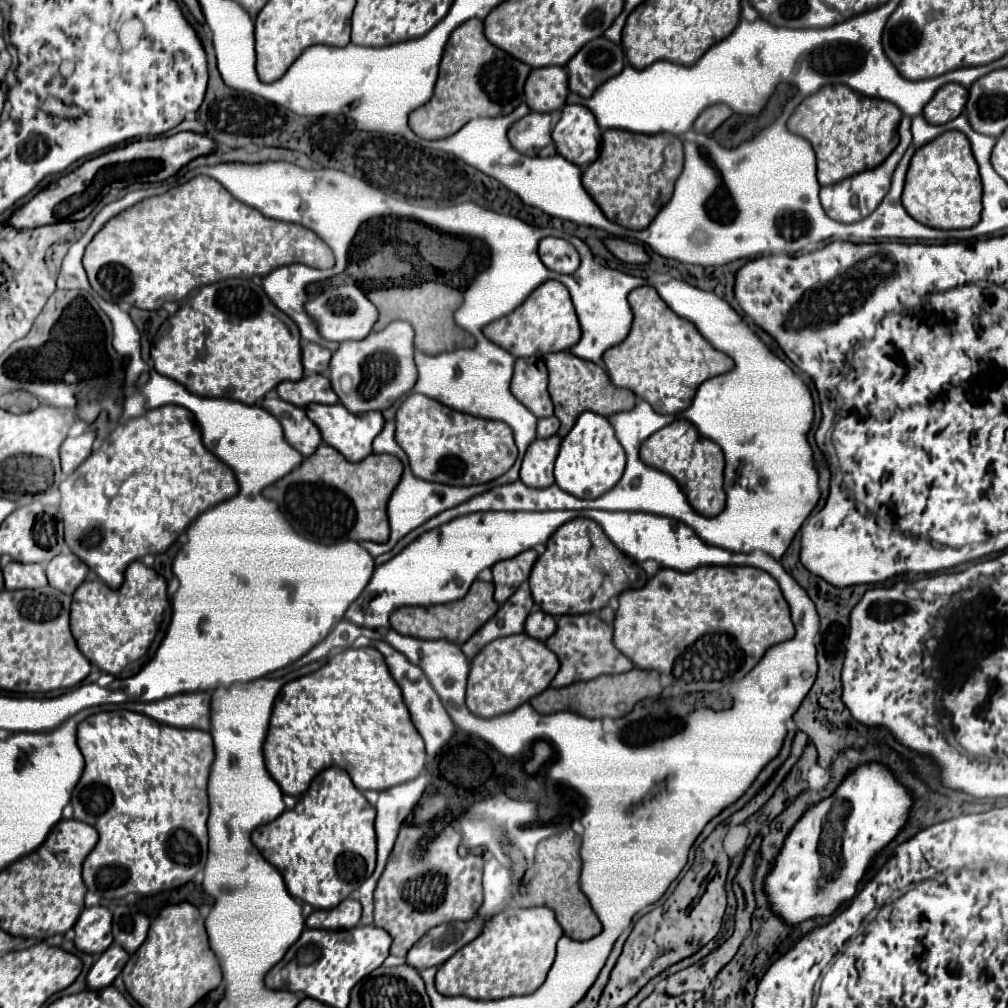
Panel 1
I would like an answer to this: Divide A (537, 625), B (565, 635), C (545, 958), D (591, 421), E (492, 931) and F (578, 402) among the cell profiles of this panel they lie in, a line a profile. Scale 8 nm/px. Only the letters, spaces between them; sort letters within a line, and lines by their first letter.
A
B
C E
D
F

